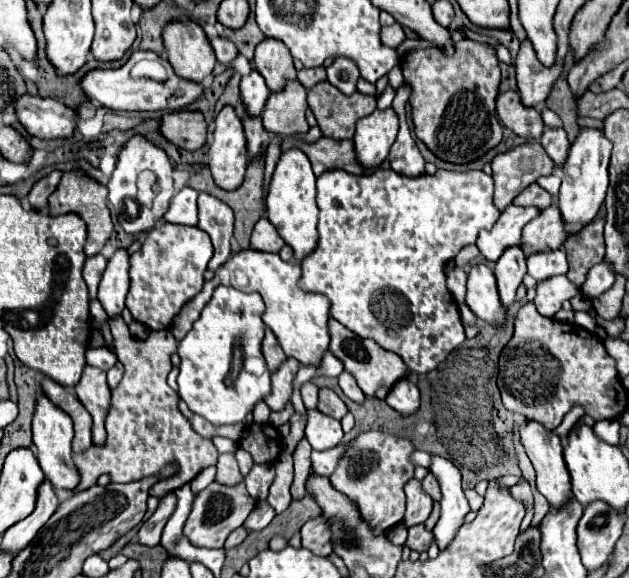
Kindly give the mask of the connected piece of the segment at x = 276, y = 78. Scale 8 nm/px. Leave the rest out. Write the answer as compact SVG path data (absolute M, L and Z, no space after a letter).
M266 38L256 46L254 54L254 66L266 80L266 86L270 92L280 92L286 82L296 80L296 68L292 64L292 56L282 46L282 42Z

